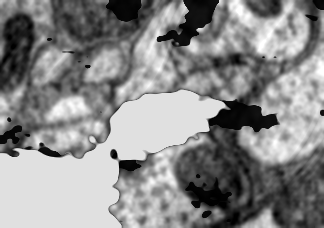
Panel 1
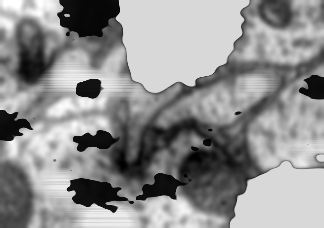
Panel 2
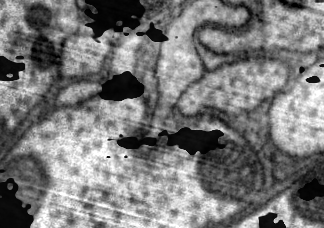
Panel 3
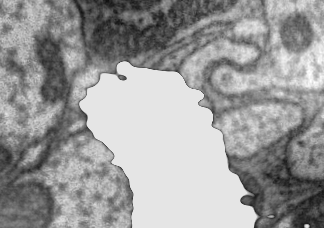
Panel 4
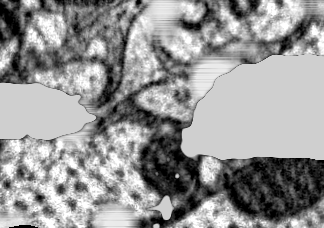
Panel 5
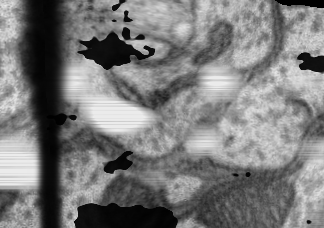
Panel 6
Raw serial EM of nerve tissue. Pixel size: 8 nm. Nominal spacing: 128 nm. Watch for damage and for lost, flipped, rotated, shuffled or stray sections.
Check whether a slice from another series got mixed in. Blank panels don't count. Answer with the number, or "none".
none

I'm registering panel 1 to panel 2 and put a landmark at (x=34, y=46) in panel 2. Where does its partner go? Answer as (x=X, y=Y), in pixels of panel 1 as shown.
(x=16, y=43)

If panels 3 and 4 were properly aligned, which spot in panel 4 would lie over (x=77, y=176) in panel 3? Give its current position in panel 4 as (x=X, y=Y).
(x=87, y=207)

